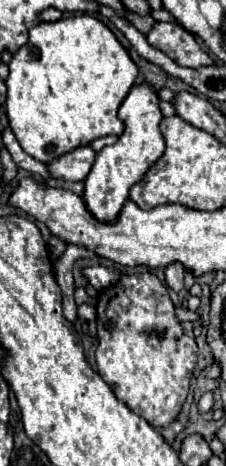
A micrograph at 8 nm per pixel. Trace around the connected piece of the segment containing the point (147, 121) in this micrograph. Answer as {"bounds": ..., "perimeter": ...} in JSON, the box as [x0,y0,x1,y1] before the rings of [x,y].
{"bounds":[82,86,166,224],"perimeter":[[[134,86],[126,96],[126,100],[122,102],[118,116],[124,122],[124,134],[114,146],[106,146],[96,154],[96,162],[84,180],[84,192],[82,192],[82,198],[90,214],[106,224],[114,224],[118,220],[128,200],[128,192],[132,184],[138,184],[148,174],[148,168],[152,168],[152,164],[160,160],[166,148],[164,136],[158,128],[162,120],[158,108],[158,94],[152,88]]]}

